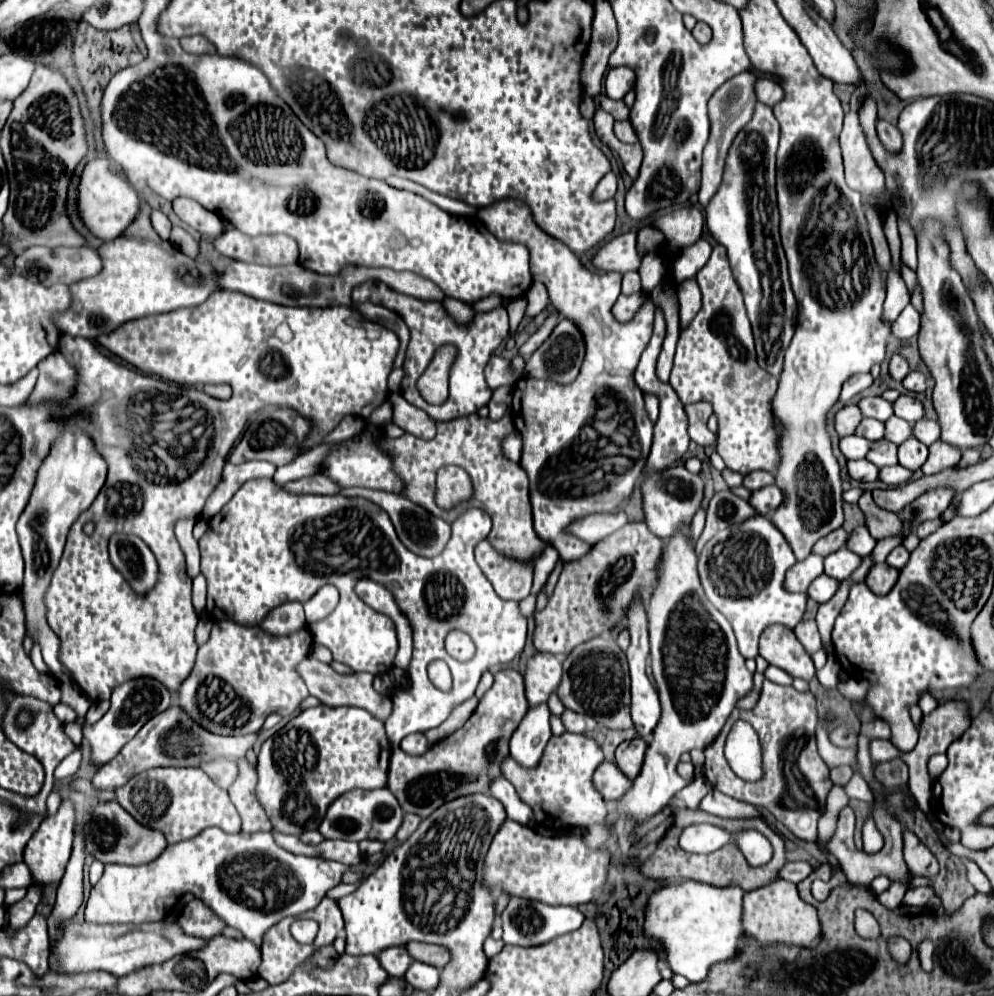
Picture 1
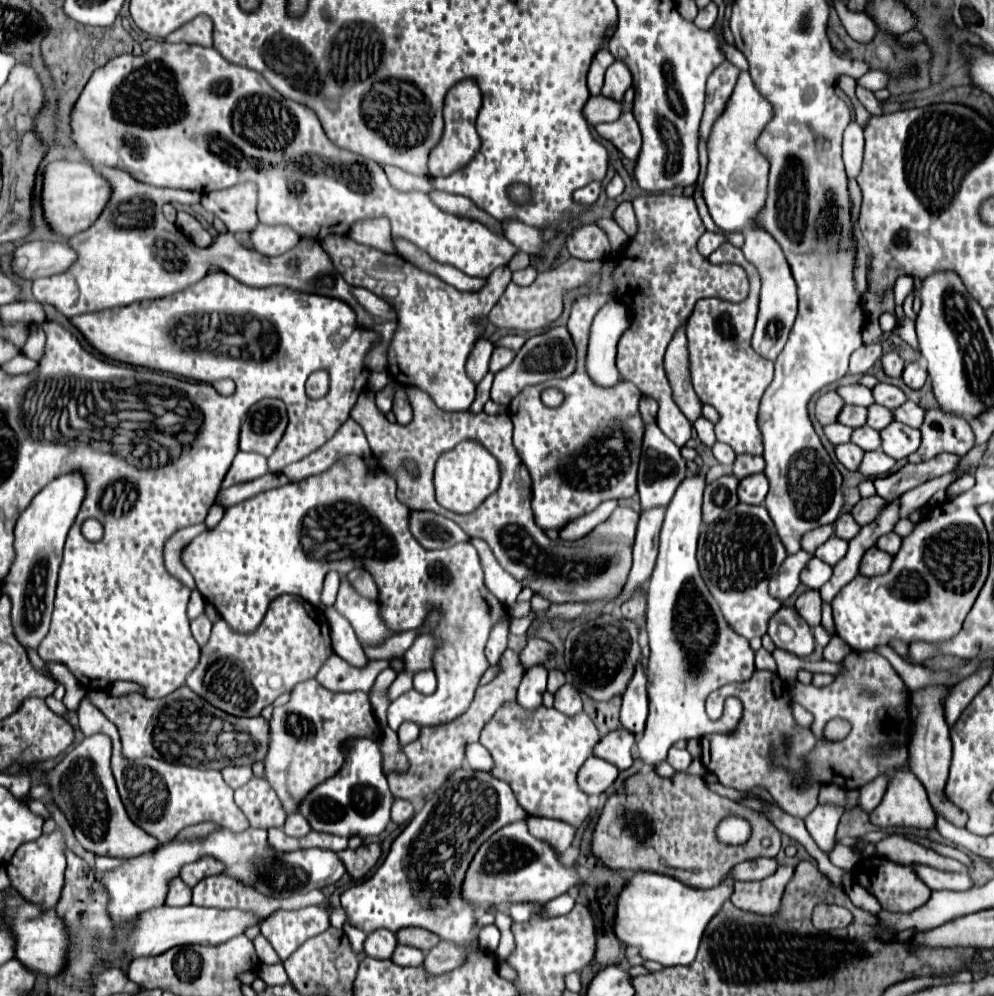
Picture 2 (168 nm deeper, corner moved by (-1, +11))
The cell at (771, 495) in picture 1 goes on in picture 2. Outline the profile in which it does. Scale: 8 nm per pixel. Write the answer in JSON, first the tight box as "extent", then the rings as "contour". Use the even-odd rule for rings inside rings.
{"extent":[738,474,768,504],"contour":[[[764,474],[742,478],[738,484],[738,500],[744,504],[762,504],[768,494],[768,480]]]}

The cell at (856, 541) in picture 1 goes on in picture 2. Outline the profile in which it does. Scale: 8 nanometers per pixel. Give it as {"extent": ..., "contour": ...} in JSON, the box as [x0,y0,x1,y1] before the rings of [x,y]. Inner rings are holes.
{"extent":[834,514,860,540],"contour":[[[840,514],[840,518],[836,518],[834,522],[834,534],[842,540],[852,540],[858,534],[858,530],[860,526],[854,522],[852,514]]]}

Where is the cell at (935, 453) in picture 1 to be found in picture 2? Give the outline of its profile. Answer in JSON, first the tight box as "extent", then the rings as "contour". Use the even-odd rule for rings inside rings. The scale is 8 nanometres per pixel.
{"extent":[908,408,974,462],"contour":[[[926,408],[924,422],[920,426],[922,442],[916,454],[910,454],[908,462],[930,460],[942,452],[964,456],[974,446],[974,434],[964,418],[944,414],[940,408]]]}

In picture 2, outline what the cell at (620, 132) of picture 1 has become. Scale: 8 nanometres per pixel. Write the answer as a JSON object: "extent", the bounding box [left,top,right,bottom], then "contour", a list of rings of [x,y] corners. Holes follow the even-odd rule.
{"extent":[584,96,624,126],"contour":[[[590,96],[590,100],[584,106],[584,118],[590,126],[596,126],[600,122],[614,122],[624,112],[620,102],[614,102],[604,96]]]}

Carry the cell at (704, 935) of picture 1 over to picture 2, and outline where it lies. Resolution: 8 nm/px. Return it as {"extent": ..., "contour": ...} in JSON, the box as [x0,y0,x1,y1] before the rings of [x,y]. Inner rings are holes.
{"extent":[614,872,732,966],"contour":[[[636,872],[618,894],[614,934],[622,944],[638,948],[644,960],[654,960],[662,966],[688,966],[696,958],[706,924],[720,910],[722,902],[730,898],[732,890],[730,882],[720,882],[708,890],[694,890],[670,876]]]}

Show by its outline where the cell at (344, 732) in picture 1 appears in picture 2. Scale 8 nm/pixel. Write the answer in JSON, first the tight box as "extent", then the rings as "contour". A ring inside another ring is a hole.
{"extent":[264,678,380,812],"contour":[[[314,678],[292,688],[288,704],[274,708],[270,720],[270,750],[264,760],[266,780],[282,800],[286,812],[296,812],[298,802],[320,782],[334,776],[342,762],[342,744],[348,738],[378,738],[380,726],[374,718],[366,692],[324,690]]]}

